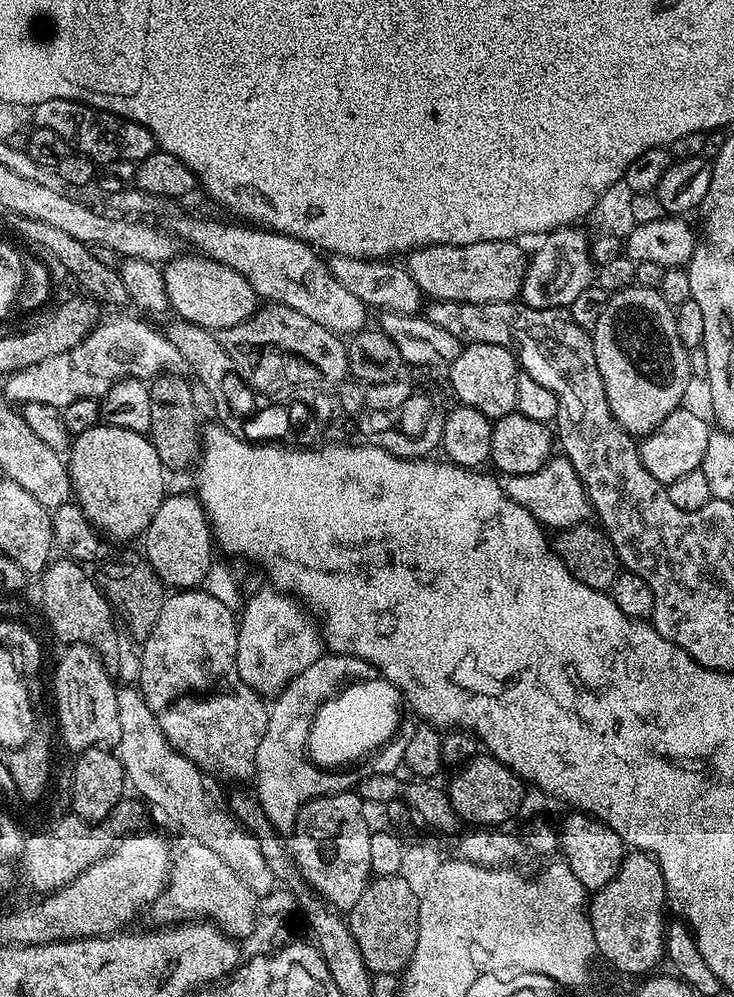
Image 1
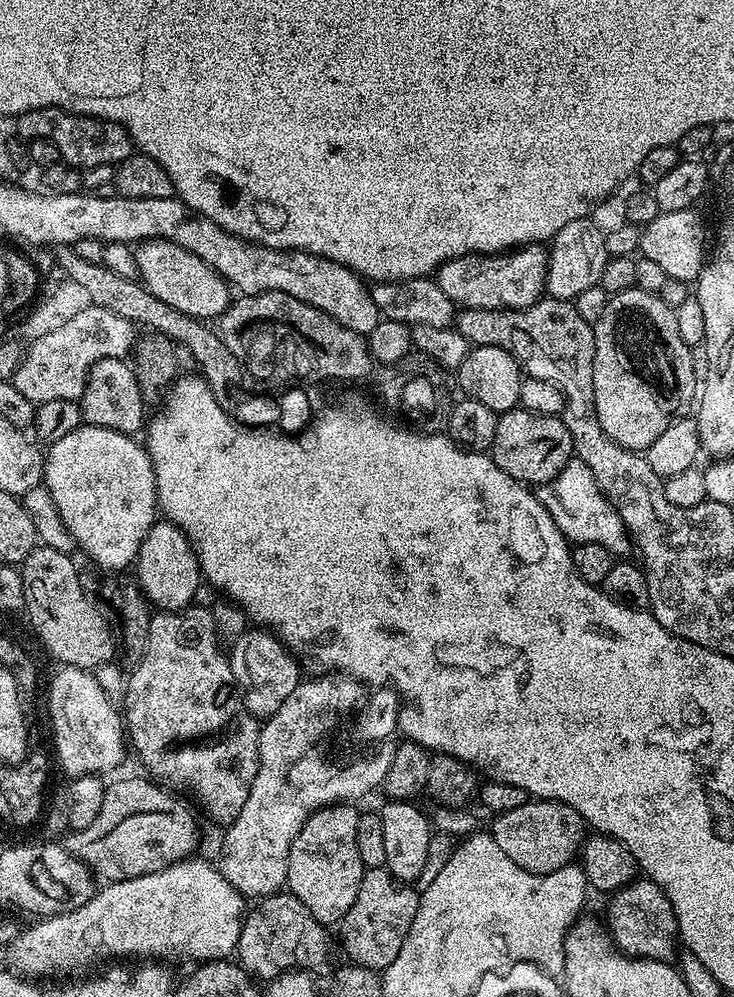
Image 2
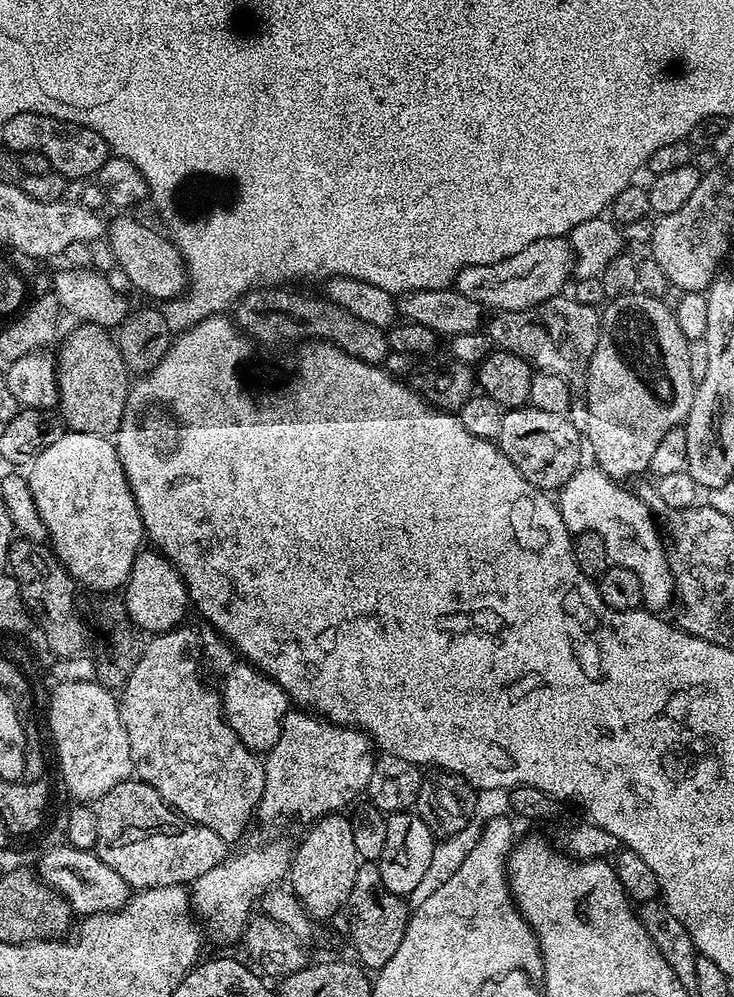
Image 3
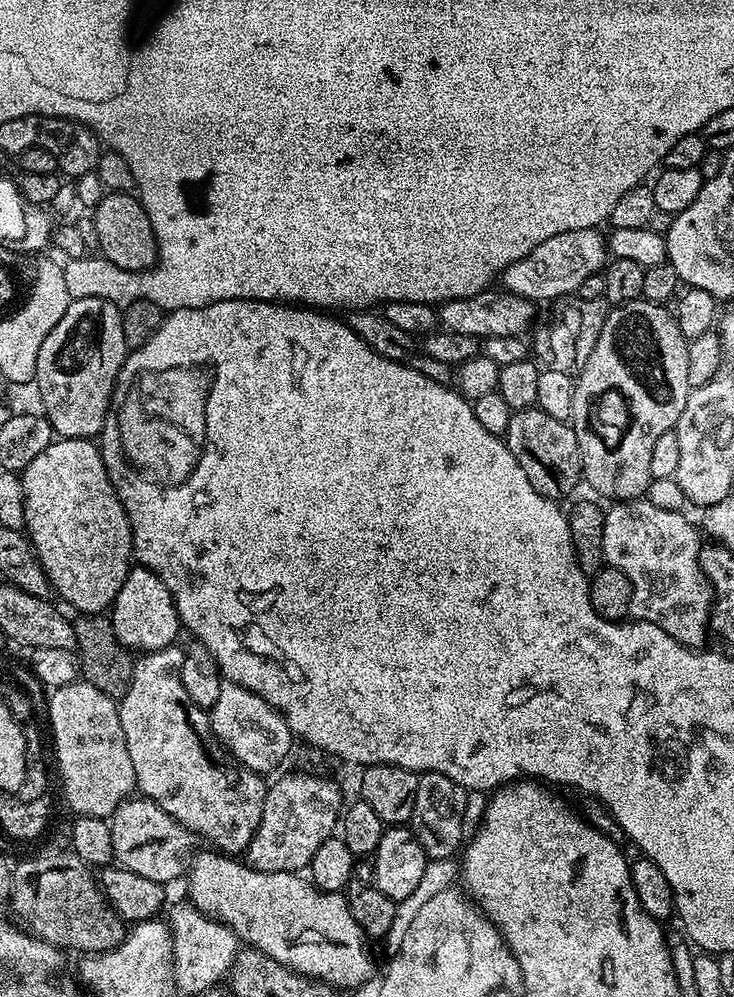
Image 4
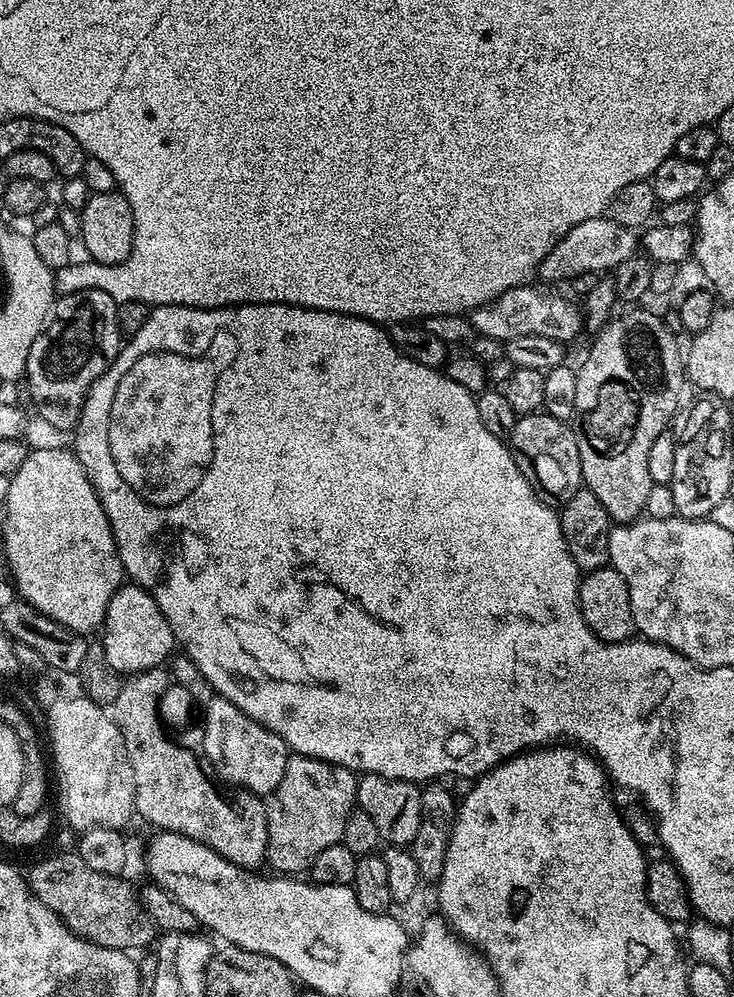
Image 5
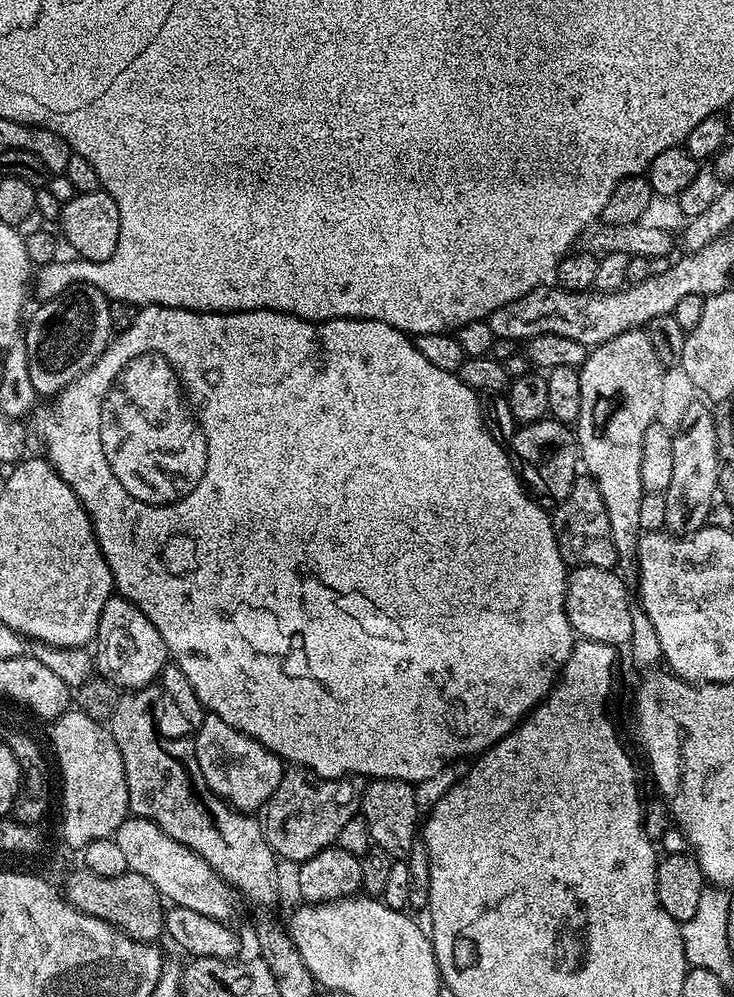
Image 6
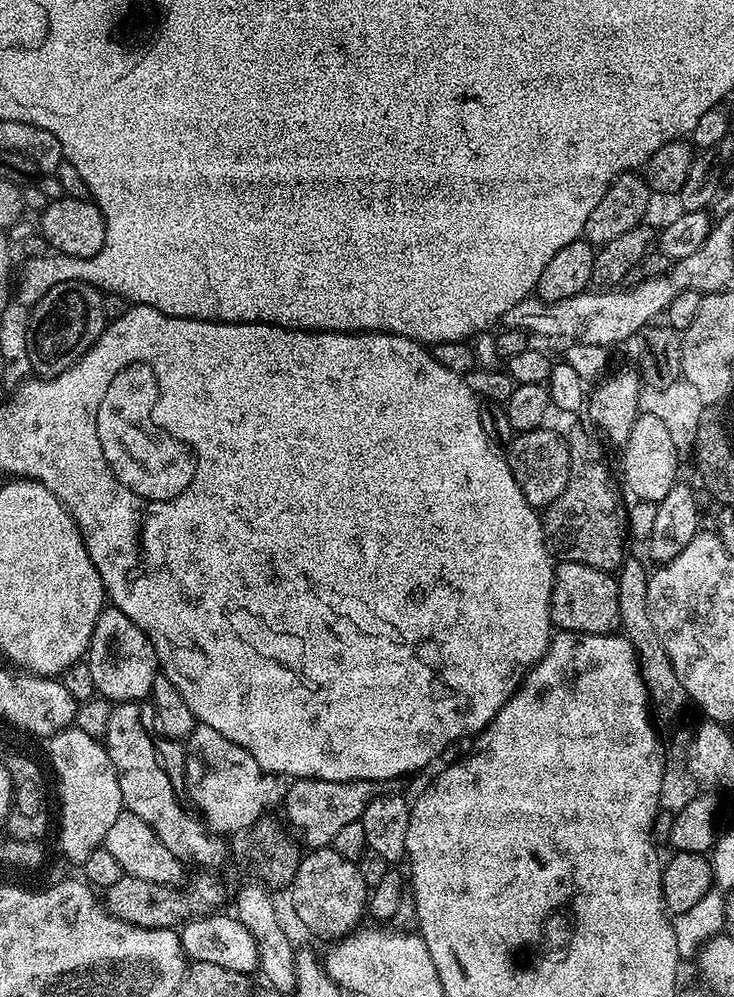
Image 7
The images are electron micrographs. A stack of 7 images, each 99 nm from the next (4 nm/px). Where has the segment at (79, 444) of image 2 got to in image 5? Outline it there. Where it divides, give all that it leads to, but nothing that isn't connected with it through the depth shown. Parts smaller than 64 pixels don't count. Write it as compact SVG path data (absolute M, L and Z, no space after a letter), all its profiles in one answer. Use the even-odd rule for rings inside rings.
M35 448L10 477L10 494L6 497L4 556L12 571L19 599L25 600L42 614L54 618L71 632L89 634L101 627L110 606L110 598L125 583L124 567L106 518L106 510L90 482L75 451L64 448Z

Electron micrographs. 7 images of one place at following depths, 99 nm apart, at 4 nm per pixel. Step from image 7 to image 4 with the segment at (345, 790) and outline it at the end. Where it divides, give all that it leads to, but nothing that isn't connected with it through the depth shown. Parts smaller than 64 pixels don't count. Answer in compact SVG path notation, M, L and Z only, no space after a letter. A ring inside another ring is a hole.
M292 772L281 780L271 781L262 822L250 842L246 862L263 872L303 873L311 865L314 854L318 854L318 846L337 831L341 816L340 788L334 781L308 772Z

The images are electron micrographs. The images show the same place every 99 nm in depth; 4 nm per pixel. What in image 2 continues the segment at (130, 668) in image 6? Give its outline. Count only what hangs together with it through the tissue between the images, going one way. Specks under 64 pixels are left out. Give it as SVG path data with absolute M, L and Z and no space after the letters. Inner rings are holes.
M167 522L153 524L152 529L146 534L146 538L136 555L134 576L139 583L140 591L143 592L149 605L166 612L178 612L189 607L195 601L192 599L195 598L200 584L202 585L202 573L200 564L196 561L196 553L192 551L191 544L184 537L183 530L177 528L175 524Z

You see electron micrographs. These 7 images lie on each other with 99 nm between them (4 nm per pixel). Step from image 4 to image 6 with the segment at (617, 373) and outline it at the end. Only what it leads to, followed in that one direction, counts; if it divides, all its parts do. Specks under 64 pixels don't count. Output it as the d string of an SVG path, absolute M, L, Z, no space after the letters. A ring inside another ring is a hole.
M632 328L628 332L610 338L604 344L595 345L589 351L583 365L579 367L582 382L582 410L574 425L576 443L580 450L580 460L588 469L587 475L596 483L606 506L606 516L610 522L610 538L616 547L618 571L625 584L632 586L638 580L638 553L640 550L640 523L638 517L645 490L642 486L642 438L646 430L657 423L656 411L664 396L664 371L659 354L644 328Z

